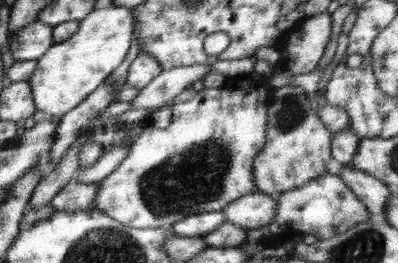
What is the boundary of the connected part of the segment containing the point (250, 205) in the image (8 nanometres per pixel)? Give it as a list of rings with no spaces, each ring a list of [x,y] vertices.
[[[254,191],[227,205],[224,216],[228,222],[254,229],[270,224],[276,213],[276,198],[264,192]]]

